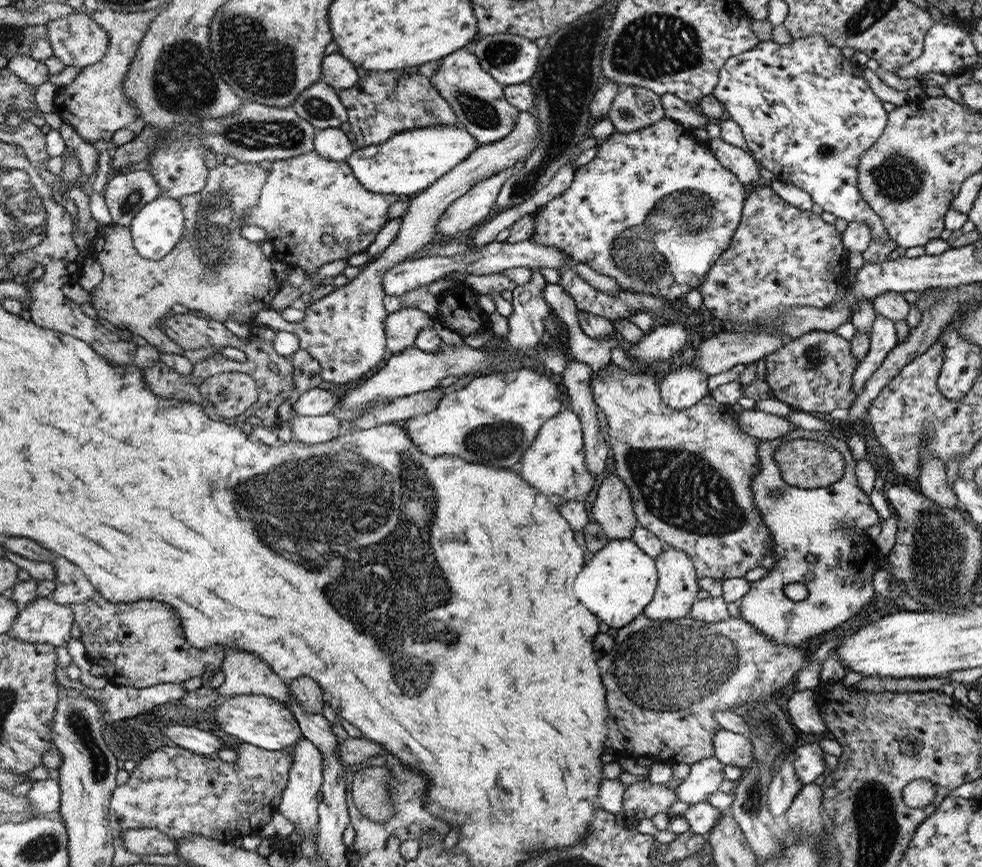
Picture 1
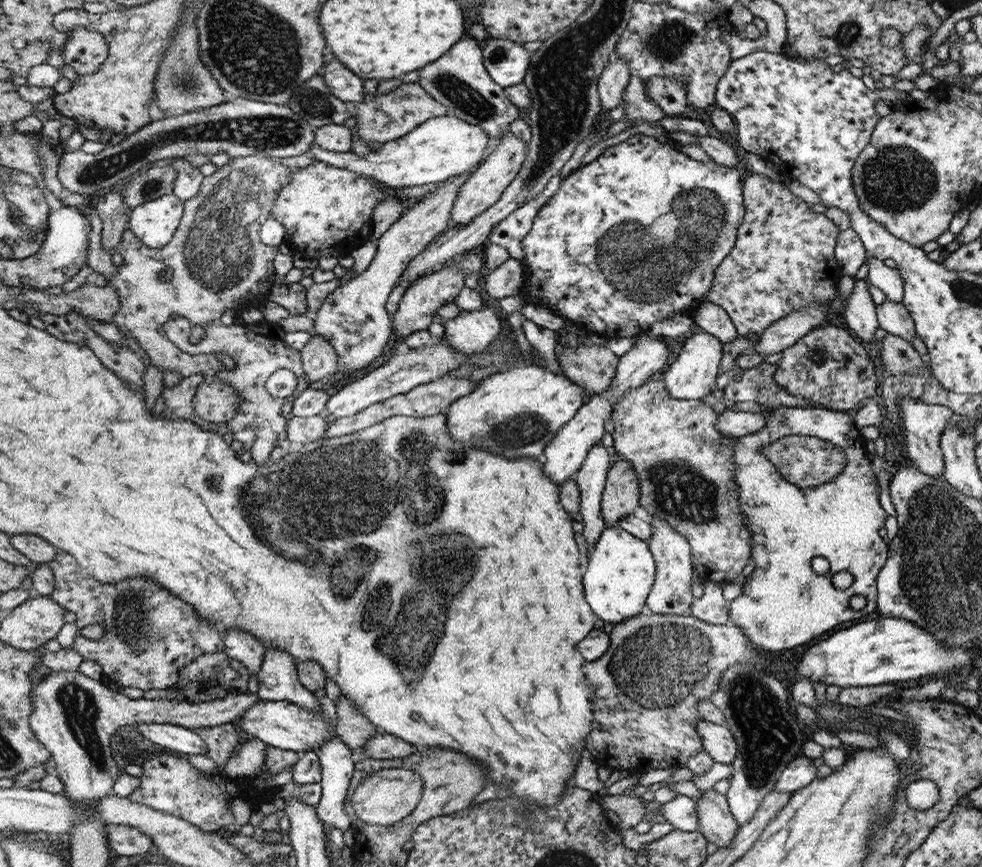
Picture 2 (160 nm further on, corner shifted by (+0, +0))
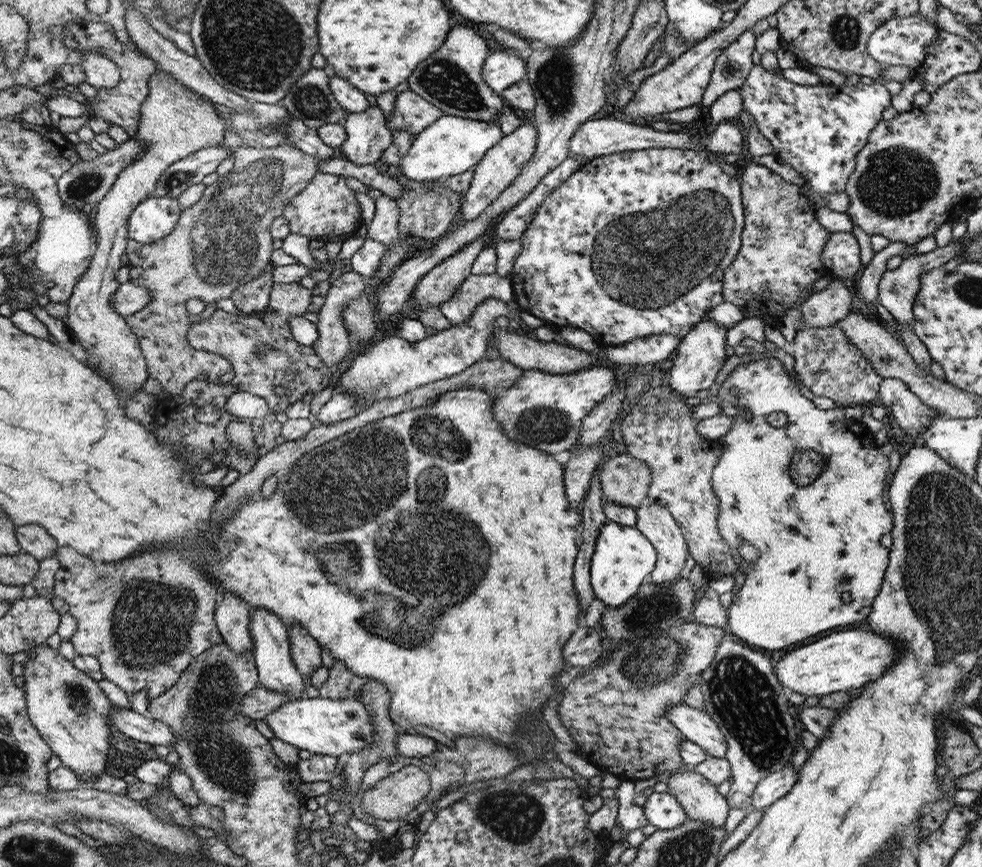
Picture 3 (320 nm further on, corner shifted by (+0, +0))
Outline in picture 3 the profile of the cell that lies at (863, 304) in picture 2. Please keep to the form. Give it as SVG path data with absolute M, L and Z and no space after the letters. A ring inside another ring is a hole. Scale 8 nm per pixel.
M890 242L880 252L873 253L872 260L863 270L860 282L858 281L860 298L864 300L864 304L877 303L879 282L888 260L892 256L903 254L905 248L907 248L907 244L904 242Z

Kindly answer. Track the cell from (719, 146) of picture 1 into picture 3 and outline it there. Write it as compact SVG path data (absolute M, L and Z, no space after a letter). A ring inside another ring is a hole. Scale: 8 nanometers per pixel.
M592 119L590 122L583 122L569 142L570 153L585 156L588 159L604 156L606 154L616 154L625 150L646 150L647 148L683 148L696 149L697 151L708 151L703 146L702 137L688 135L680 129L676 131L656 131L651 126L643 126L634 122L627 123L617 119Z

